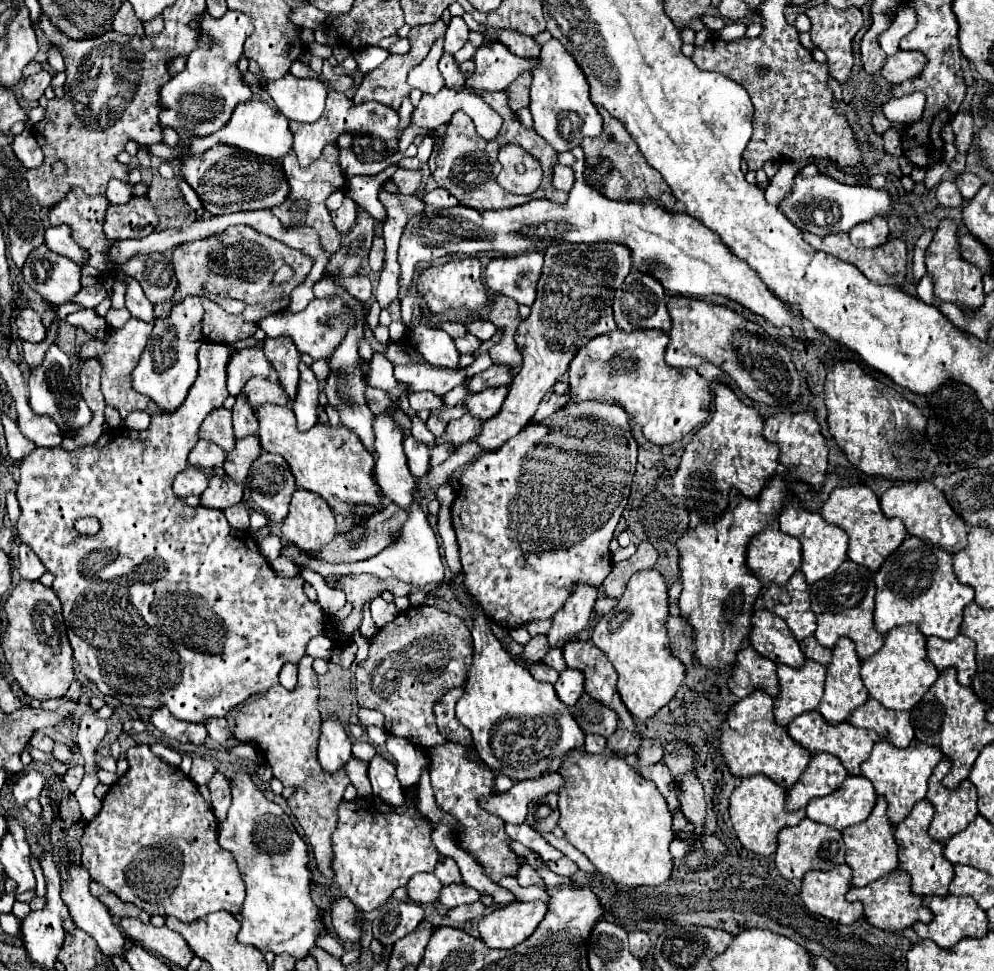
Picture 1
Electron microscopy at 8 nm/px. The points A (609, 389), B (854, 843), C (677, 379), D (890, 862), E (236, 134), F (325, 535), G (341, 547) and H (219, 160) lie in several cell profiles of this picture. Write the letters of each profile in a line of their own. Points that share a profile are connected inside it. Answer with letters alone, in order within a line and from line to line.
A C
B D
E
F
G
H

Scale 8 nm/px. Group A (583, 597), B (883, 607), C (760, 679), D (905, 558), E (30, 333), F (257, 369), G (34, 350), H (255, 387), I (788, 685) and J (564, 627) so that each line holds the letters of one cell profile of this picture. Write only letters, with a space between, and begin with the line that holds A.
A J
B D
C
E
F
G
H
I

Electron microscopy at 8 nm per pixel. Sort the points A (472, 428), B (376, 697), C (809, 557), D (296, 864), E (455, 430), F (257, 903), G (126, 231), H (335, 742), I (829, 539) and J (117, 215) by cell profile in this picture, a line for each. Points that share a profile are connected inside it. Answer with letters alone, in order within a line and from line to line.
A E
B
C I
D F
G J
H

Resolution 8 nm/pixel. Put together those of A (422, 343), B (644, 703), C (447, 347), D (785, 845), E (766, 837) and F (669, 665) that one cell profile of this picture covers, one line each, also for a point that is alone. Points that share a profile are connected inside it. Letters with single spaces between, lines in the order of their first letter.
A C
B F
D
E

